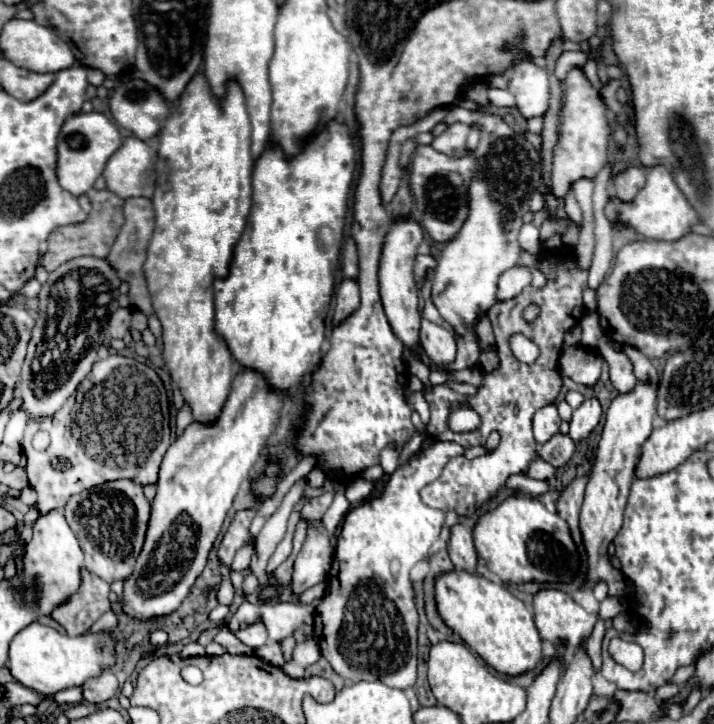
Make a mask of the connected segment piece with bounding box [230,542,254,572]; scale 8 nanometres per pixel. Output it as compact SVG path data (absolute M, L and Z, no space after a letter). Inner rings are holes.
M250 542L250 544L246 544L244 548L238 550L238 554L234 556L234 562L230 564L230 570L234 570L234 572L242 572L242 570L246 570L246 568L250 566L250 558L252 558L252 554L254 554L254 544Z

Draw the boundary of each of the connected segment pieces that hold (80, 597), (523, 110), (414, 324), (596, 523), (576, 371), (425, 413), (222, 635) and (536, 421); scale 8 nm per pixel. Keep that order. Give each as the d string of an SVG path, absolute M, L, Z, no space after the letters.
M82 570L82 584L68 604L62 604L52 612L52 618L68 632L68 636L78 636L86 632L106 610L110 610L110 586Z
M518 54L518 62L512 64L508 90L516 96L518 112L524 118L544 116L548 108L548 74L524 54Z
M410 216L398 222L392 222L388 236L384 240L382 248L382 258L380 258L380 296L382 296L382 306L386 312L386 318L390 322L392 332L396 338L414 354L420 356L420 310L418 310L418 288L414 284L414 274L412 266L418 256L418 244L424 240L420 224Z
M638 382L638 386L632 392L620 394L618 398L612 400L598 446L596 464L592 468L590 482L586 486L586 496L580 510L580 530L588 552L586 588L592 588L598 580L606 580L610 588L608 596L620 596L624 592L624 578L616 568L612 568L608 560L608 544L614 540L614 536L620 530L626 498L640 458L640 448L650 438L654 416L656 416L656 388L650 382Z
M582 346L562 348L558 360L558 370L562 376L592 386L600 376L600 368L602 368L602 356L596 350L586 350Z
M410 392L410 394L408 394L408 402L410 402L410 406L420 414L422 422L426 424L426 422L430 420L430 410L428 410L428 402L426 402L424 394L422 394L422 392Z
M218 632L216 634L216 642L218 644L222 644L228 652L232 652L232 654L236 654L236 652L252 652L252 648L248 648L246 644L242 644L232 632Z
M548 404L544 408L540 408L534 418L532 418L532 428L534 428L534 438L538 444L548 442L554 434L558 434L560 428L560 416L554 404Z

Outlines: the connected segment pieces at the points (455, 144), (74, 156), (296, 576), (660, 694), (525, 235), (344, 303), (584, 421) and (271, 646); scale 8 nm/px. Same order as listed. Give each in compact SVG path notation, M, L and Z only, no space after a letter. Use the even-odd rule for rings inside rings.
M450 124L440 136L434 138L432 146L450 156L450 158L462 158L462 156L468 156L470 150L466 148L466 136L468 136L470 128L466 124Z
M100 112L90 114L74 114L70 116L58 136L58 182L64 190L72 192L74 196L86 194L96 178L102 174L108 158L120 148L122 136L118 128Z
M308 522L308 538L294 562L292 572L292 596L300 596L304 590L322 582L332 564L332 540L322 522Z
M666 682L662 684L658 690L656 690L656 700L662 700L662 698L674 698L680 694L680 686L674 684L674 682Z
M524 224L520 230L520 246L532 255L537 255L541 250L538 228L534 224Z
M342 280L342 284L336 290L336 312L332 324L338 326L340 322L344 322L358 306L360 306L358 284L354 280Z
M588 398L584 400L584 404L580 408L574 410L572 414L572 422L570 422L570 438L574 442L582 442L588 438L588 434L598 426L602 416L602 408L600 402L596 398Z
M268 642L260 648L256 648L254 654L260 656L262 660L268 660L274 666L284 666L284 662L286 662L284 656L282 656L282 650L280 650L280 642Z

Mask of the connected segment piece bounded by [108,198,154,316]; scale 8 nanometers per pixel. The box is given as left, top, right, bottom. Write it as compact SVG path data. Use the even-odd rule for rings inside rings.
M128 198L124 202L124 216L126 216L126 222L108 254L108 260L112 264L112 268L118 270L118 276L130 284L130 292L128 292L128 298L130 298L130 304L132 308L144 312L146 316L152 316L154 310L152 310L152 300L150 300L150 292L146 288L146 278L144 278L144 272L142 272L142 264L146 260L146 248L148 248L148 242L150 242L150 236L154 232L154 210L152 210L152 202L148 198Z

